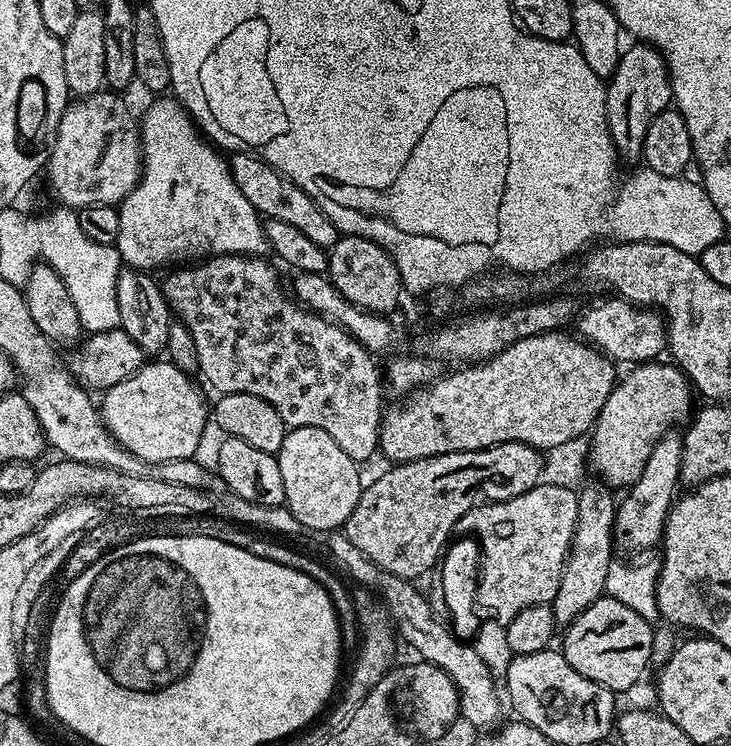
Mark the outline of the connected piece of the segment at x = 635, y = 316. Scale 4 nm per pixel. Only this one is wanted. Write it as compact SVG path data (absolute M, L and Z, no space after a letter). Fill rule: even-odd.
M611 299L604 300L581 314L579 335L592 347L600 349L609 360L621 365L635 366L655 361L659 357L656 355L668 347L668 329L663 315L650 308L641 308L629 300Z

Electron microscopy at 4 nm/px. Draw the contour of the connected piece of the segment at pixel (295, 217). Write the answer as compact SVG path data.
M251 152L235 153L231 157L230 167L234 182L238 182L238 190L246 194L246 202L250 202L250 206L254 206L261 217L278 222L290 222L290 226L302 230L306 238L310 238L312 242L325 250L333 248L340 239L341 232L334 226L334 222L330 222L328 215L320 209L318 202L310 198L306 190L302 190L290 178L286 178L278 169L272 168L259 156L254 156Z

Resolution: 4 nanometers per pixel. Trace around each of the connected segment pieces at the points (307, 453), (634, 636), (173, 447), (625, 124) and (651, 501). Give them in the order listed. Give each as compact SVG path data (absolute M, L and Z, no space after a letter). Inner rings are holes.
M293 428L285 431L276 461L282 470L284 504L305 530L313 528L327 534L346 524L362 491L360 472L356 469L359 467L326 430Z
M605 594L595 600L586 610L582 610L582 614L578 614L578 618L574 618L572 624L567 625L565 632L568 633L564 636L562 651L566 662L570 662L570 666L574 666L578 674L598 682L614 694L621 694L620 692L634 687L643 678L644 671L647 670L648 663L652 660L652 627L649 621L644 620L629 606Z
M160 359L107 389L104 401L98 404L109 434L130 454L150 463L193 458L198 438L210 419L210 404L192 382L193 377L167 359Z
M632 42L620 54L614 74L606 84L606 118L616 151L626 161L641 159L650 122L673 103L672 83L664 56L643 42Z
M669 430L657 440L650 450L642 474L627 489L628 497L619 501L616 510L614 540L624 548L652 548L661 543L668 511L677 499L676 487L681 487L680 467L682 466L682 436L679 431Z

